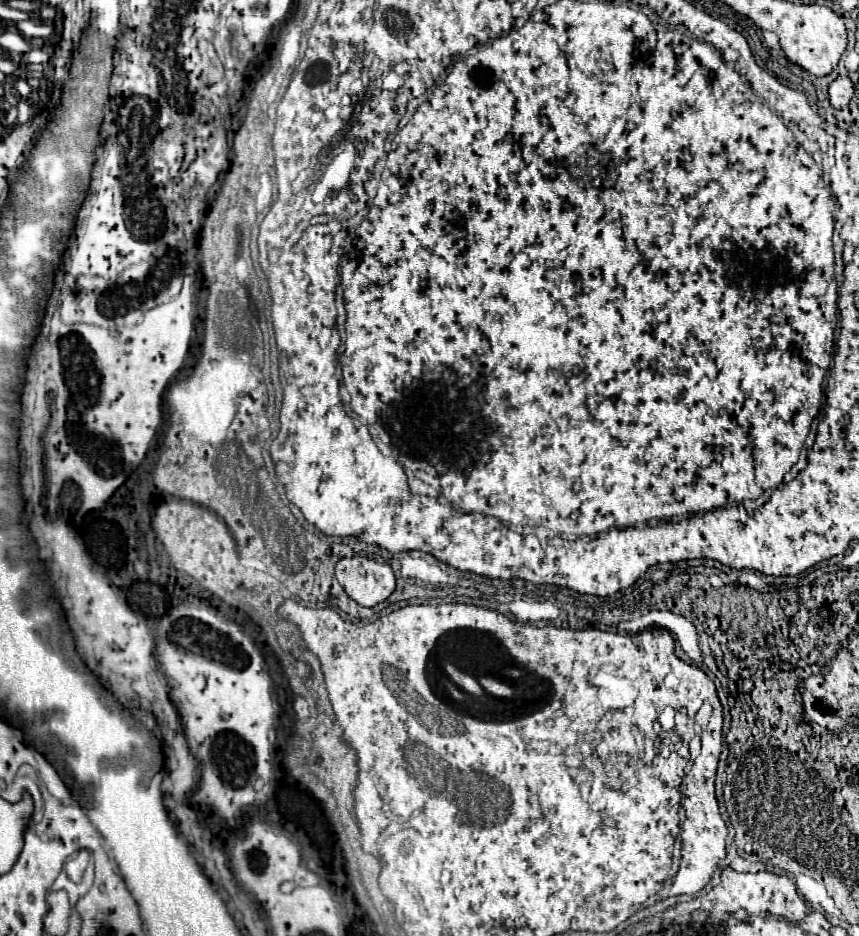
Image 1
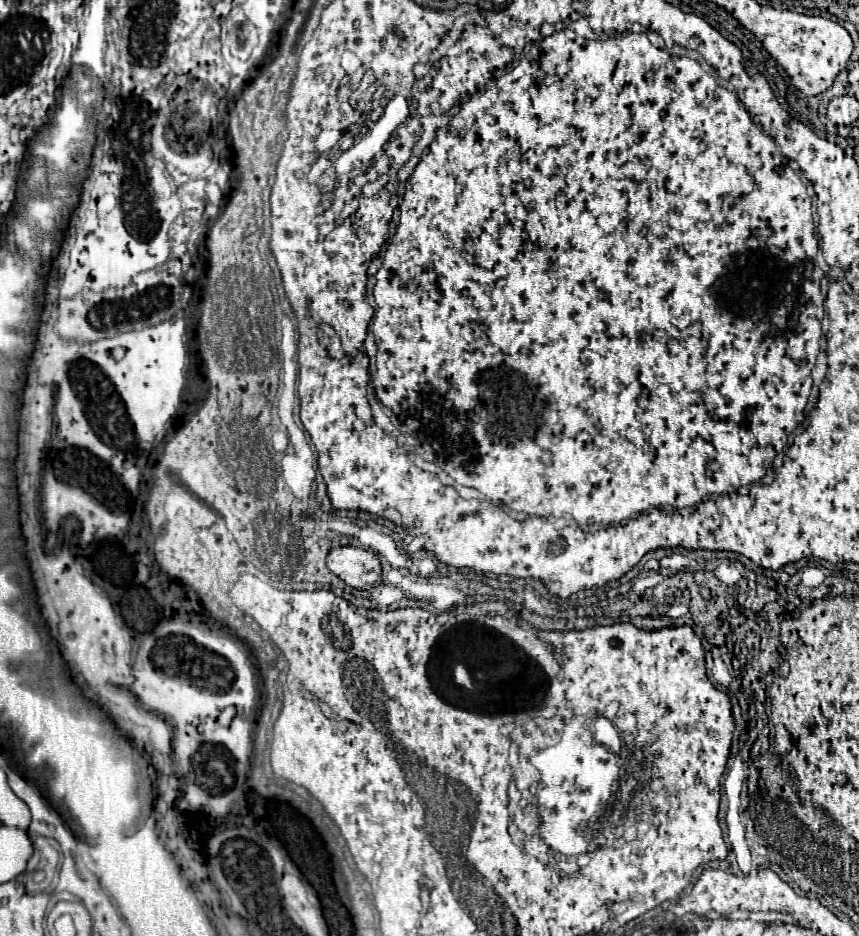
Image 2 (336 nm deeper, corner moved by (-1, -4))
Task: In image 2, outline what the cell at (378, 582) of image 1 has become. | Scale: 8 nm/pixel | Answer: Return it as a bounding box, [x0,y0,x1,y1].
[327,547,381,589]

